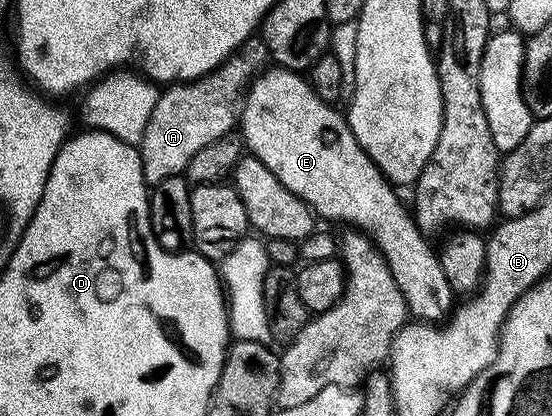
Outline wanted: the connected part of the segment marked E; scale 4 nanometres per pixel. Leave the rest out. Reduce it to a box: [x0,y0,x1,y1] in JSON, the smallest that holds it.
[239,66,455,322]

